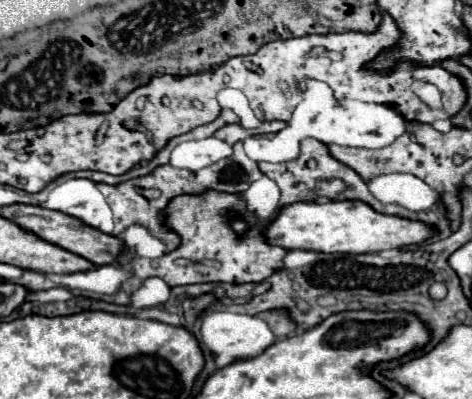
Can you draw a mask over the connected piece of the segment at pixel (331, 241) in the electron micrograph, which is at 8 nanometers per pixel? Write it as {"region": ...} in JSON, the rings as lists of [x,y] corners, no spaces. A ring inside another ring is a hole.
{"region":[[[295,202],[283,206],[277,218],[263,228],[263,236],[269,244],[281,246],[285,250],[313,250],[325,254],[365,254],[403,248],[419,244],[433,236],[435,230],[423,222],[413,222],[399,216],[387,216],[375,212],[365,202]]]}

